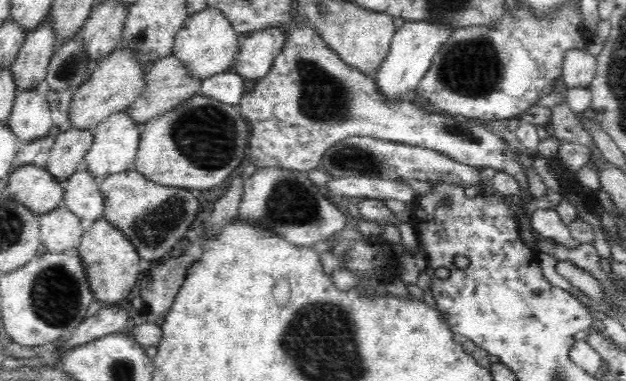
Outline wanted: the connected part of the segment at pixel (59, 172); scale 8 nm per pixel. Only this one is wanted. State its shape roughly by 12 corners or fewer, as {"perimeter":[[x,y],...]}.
{"perimeter":[[93,129],[57,135],[46,171],[59,182],[78,171]]}

